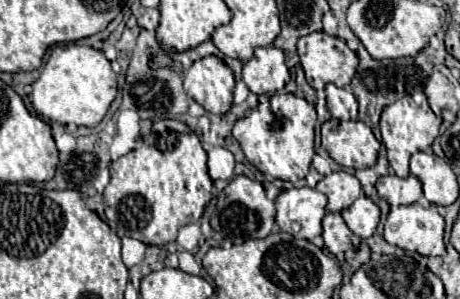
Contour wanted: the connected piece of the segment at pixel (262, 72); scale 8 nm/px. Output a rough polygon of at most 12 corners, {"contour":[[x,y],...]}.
{"contour":[[257,47],[243,63],[255,95],[273,95],[289,81],[283,51]]}

